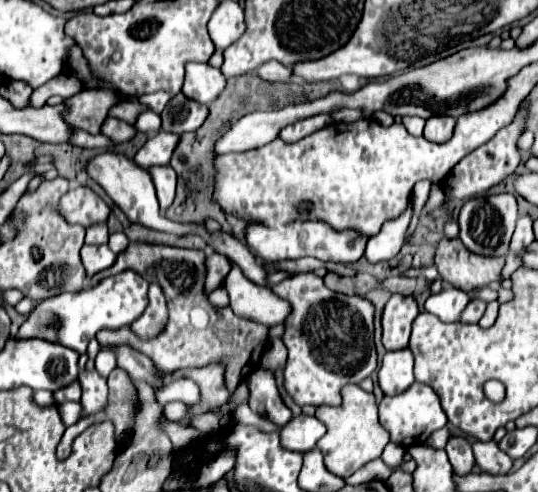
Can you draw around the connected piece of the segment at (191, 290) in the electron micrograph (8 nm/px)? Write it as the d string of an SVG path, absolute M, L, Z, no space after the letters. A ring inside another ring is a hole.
M141 241L129 243L127 249L117 255L117 261L115 265L111 265L111 269L97 273L95 277L89 279L89 287L107 279L107 275L111 277L125 269L133 269L139 275L147 277L147 283L157 283L163 289L165 299L167 299L167 309L169 309L169 321L167 321L167 327L151 341L139 339L129 329L129 325L125 325L123 329L115 329L115 331L113 329L99 331L97 341L129 345L145 353L147 357L151 357L155 371L157 371L155 377L159 379L163 379L165 375L173 375L181 369L205 367L211 361L221 359L227 363L227 371L225 371L227 389L235 389L247 375L247 369L259 363L261 353L265 351L271 327L251 321L251 319L237 317L229 305L223 309L213 307L209 303L209 295L205 293L205 277L207 277L205 261L207 261L207 255L199 249L179 249L179 247L141 243ZM181 359L185 361L181 363Z

